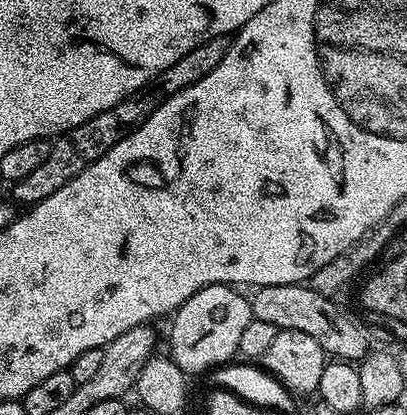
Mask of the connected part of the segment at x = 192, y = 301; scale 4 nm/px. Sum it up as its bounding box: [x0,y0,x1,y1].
[170,284,251,376]

